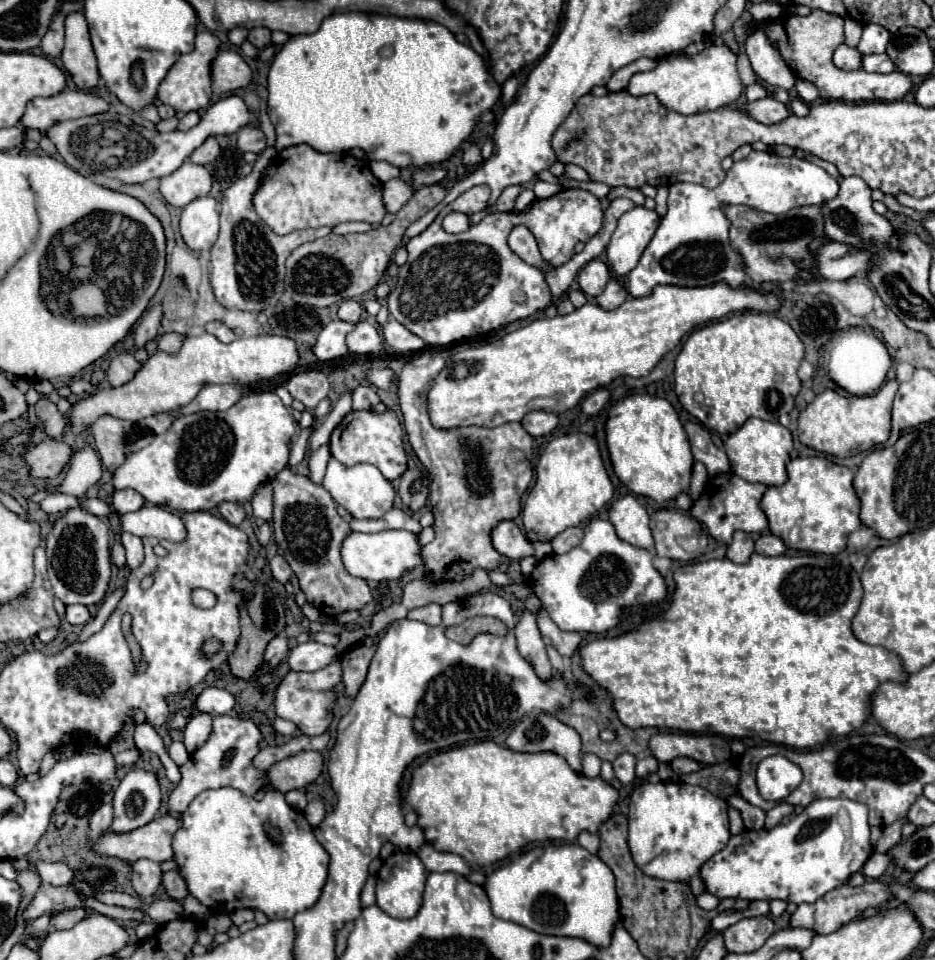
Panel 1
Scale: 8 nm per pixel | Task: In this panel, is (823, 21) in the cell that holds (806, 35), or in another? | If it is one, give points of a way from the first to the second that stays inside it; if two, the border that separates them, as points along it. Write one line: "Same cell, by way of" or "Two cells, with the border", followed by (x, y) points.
Same cell, by way of (816, 30)

